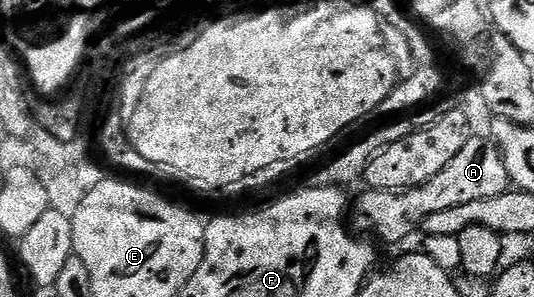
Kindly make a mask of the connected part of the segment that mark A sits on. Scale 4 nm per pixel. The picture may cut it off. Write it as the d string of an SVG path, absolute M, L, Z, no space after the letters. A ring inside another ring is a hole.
M468 136L465 147L461 147L461 151L457 151L457 155L453 155L453 159L449 159L449 163L441 171L437 171L437 175L433 175L433 179L429 179L424 185L418 185L412 189L367 189L359 197L359 202L354 202L353 217L355 213L356 230L372 229L377 236L383 241L400 241L406 242L409 233L416 232L417 227L422 226L425 219L429 219L429 215L433 215L433 211L445 211L445 207L461 207L461 203L473 203L473 199L481 199L482 197L492 197L493 195L501 195L508 192L511 180L505 171L505 163L501 159L498 147L494 141Z

